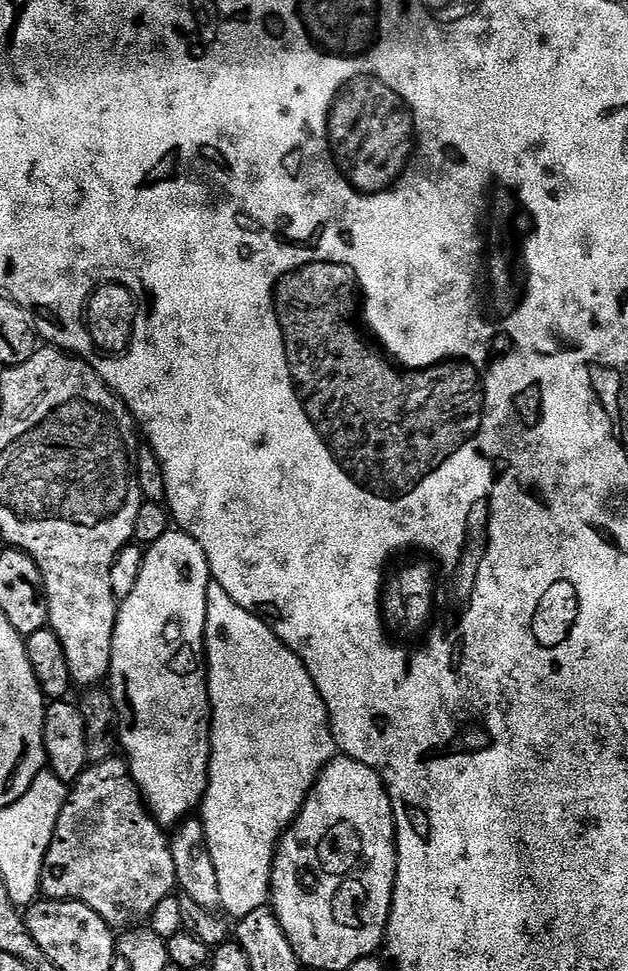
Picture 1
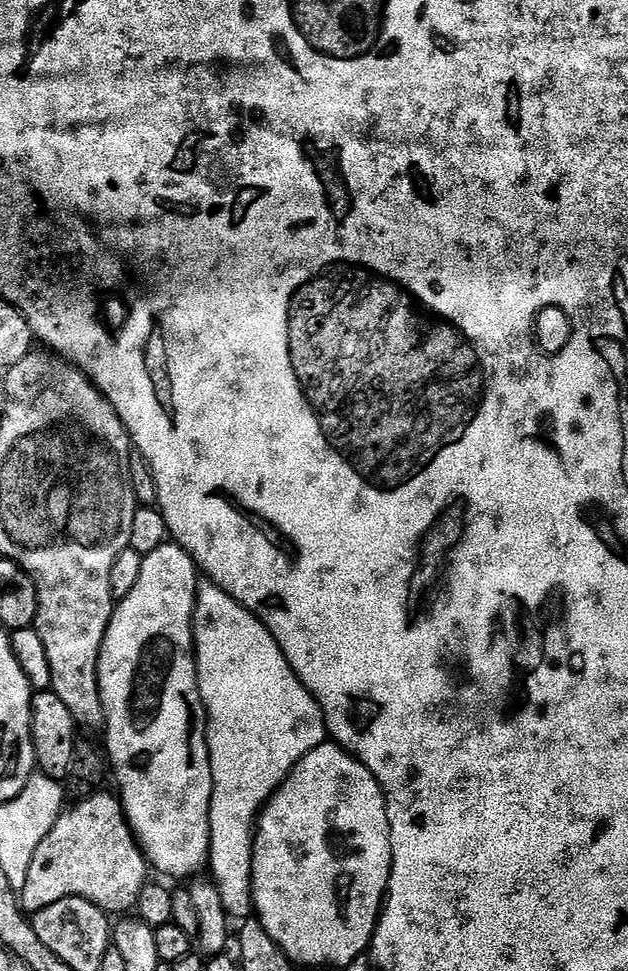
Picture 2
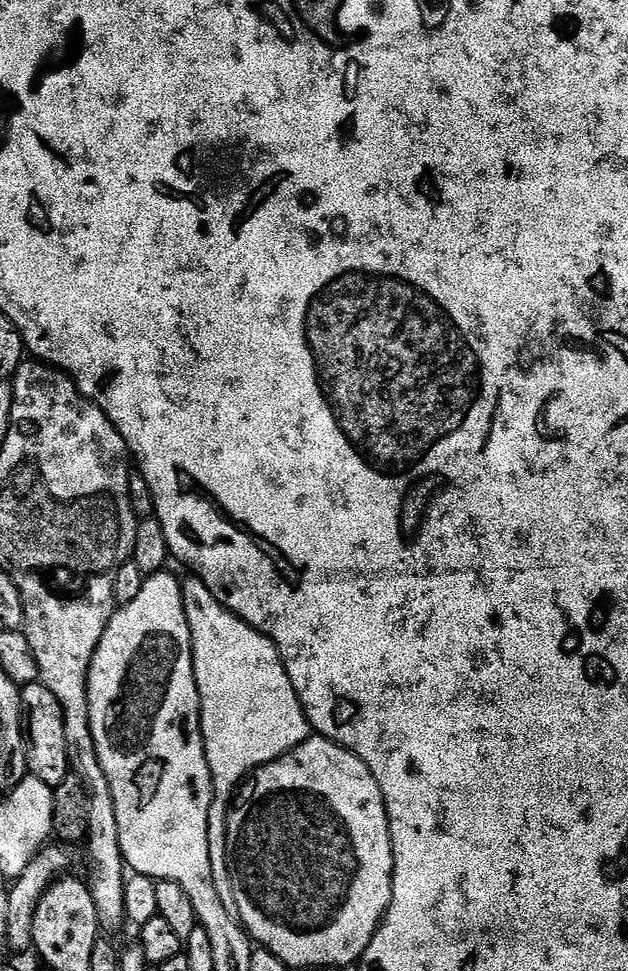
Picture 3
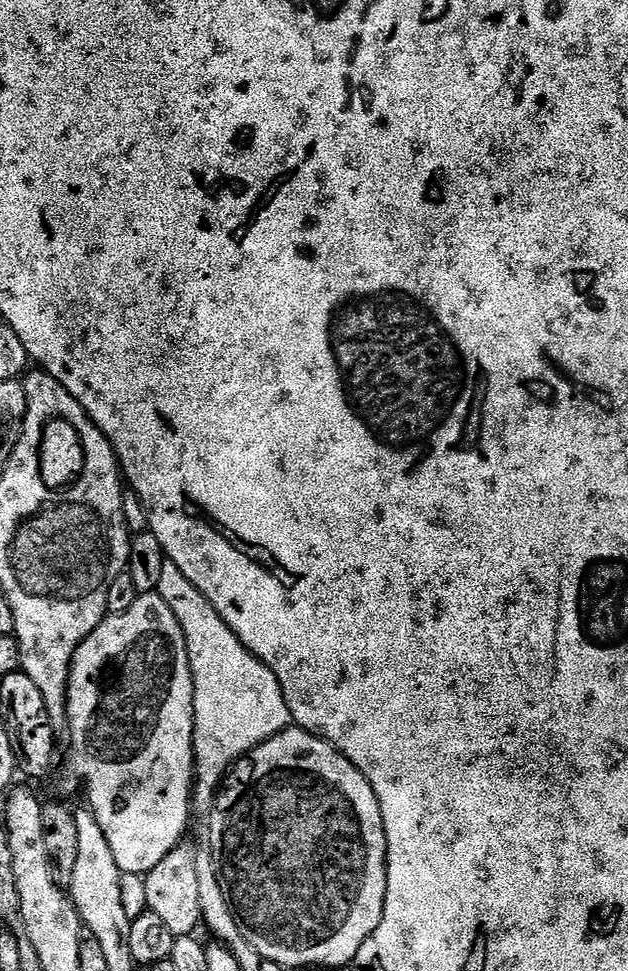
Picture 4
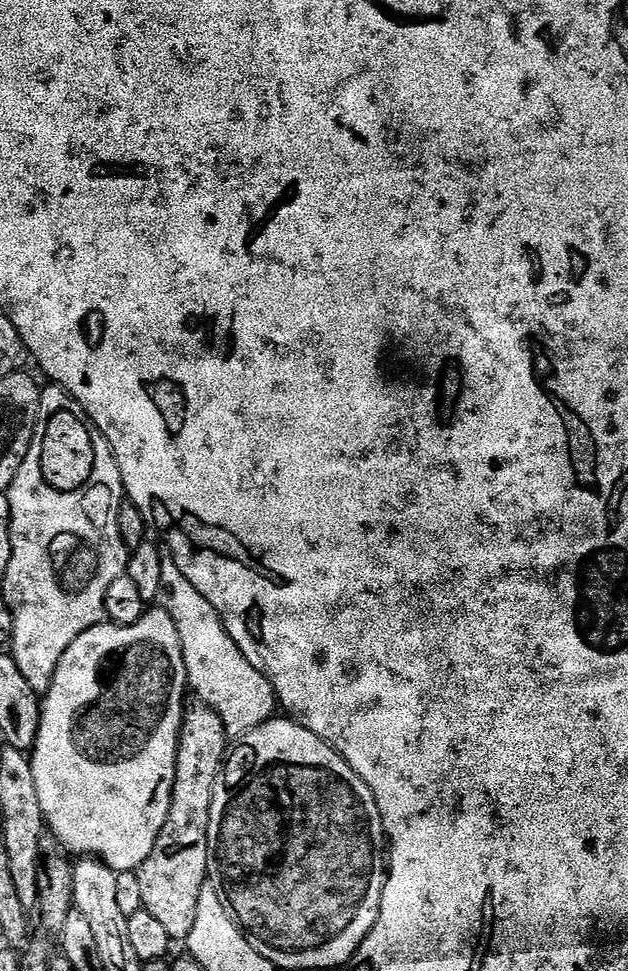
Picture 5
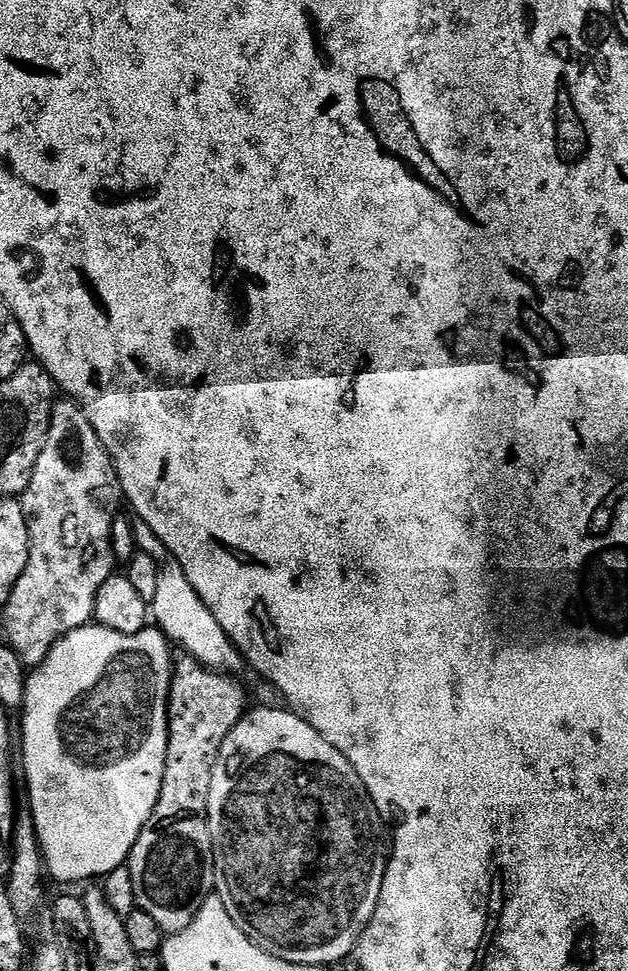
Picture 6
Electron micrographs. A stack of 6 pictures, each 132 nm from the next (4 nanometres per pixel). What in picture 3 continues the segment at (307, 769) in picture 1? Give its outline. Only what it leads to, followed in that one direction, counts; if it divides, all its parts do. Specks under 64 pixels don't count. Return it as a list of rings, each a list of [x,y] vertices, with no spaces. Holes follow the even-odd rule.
[[[191,574],[185,577],[180,580],[180,589],[190,626],[194,678],[200,695],[200,733],[204,736],[206,762],[212,775],[210,862],[218,898],[222,898],[222,906],[232,910],[236,903],[228,877],[230,805],[240,785],[256,769],[282,758],[308,739],[310,725],[274,642],[218,603],[200,577]]]

